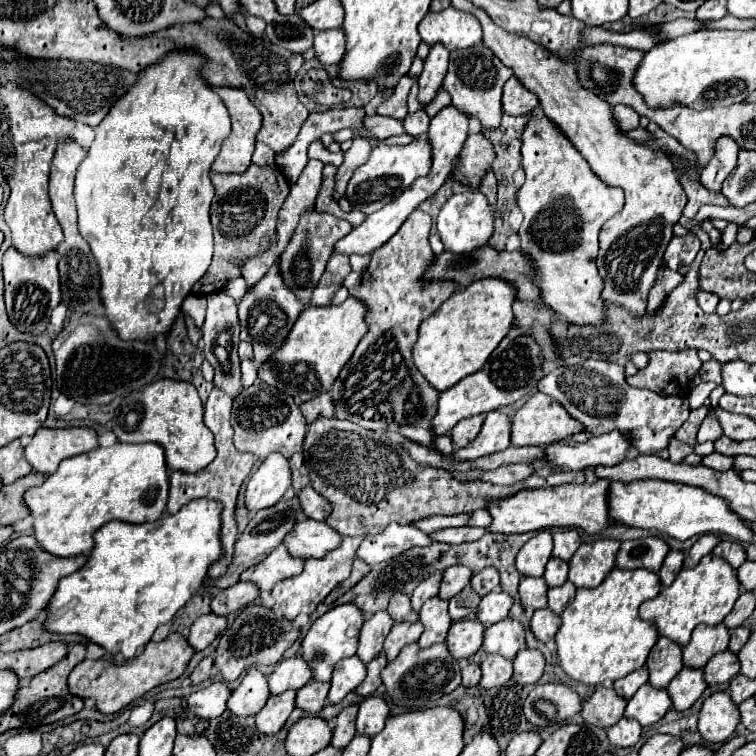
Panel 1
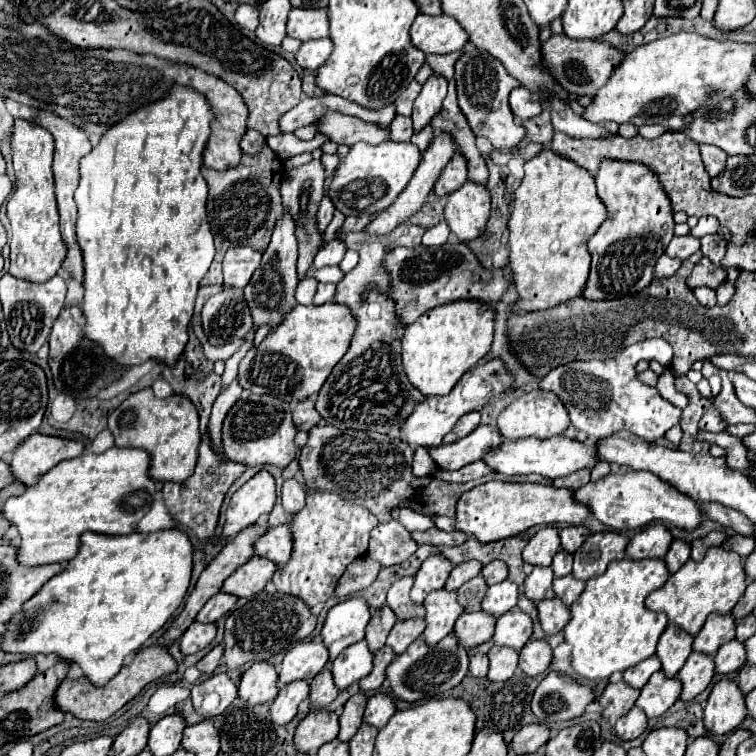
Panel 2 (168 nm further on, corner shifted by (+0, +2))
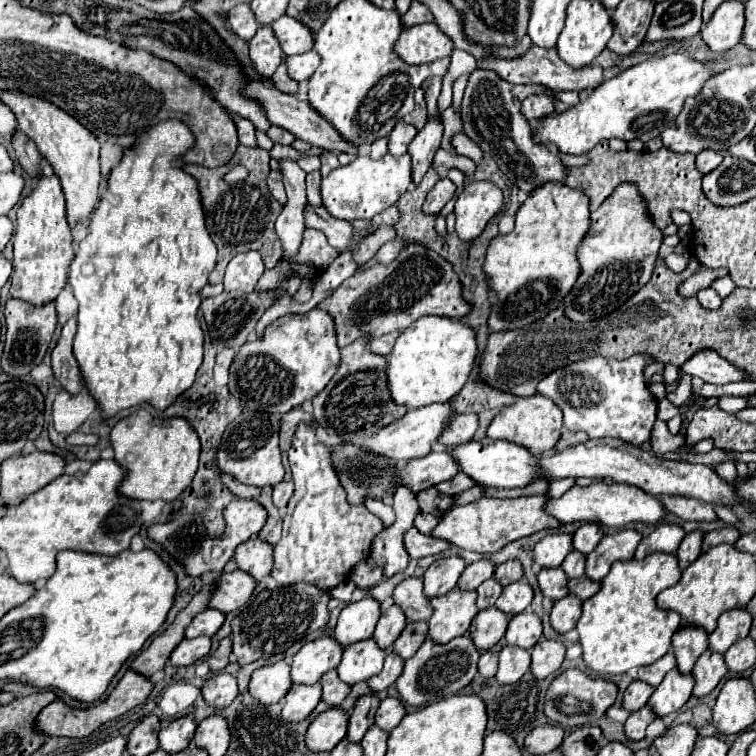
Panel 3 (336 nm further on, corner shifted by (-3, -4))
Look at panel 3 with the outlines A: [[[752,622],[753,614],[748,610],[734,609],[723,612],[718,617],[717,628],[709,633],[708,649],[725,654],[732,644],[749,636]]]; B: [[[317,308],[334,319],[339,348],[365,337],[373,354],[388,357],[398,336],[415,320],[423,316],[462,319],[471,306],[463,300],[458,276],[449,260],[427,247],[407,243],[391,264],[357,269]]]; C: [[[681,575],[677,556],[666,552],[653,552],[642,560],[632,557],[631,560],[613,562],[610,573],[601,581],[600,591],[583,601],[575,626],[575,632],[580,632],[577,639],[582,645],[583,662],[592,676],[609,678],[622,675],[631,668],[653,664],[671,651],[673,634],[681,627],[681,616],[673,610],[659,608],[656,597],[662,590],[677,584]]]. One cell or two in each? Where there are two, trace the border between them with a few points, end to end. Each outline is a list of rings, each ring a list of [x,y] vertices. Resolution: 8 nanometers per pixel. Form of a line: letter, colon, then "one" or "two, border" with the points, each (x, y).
A: one
B: one
C: one

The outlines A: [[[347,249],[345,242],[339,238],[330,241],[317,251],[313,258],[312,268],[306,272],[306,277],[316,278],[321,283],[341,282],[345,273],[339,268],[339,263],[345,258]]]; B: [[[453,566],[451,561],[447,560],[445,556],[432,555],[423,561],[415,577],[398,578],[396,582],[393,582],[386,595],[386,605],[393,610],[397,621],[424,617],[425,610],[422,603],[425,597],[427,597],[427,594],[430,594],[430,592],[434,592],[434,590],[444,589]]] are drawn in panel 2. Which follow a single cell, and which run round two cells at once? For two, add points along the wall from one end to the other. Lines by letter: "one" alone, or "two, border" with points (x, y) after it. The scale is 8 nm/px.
A: two, border (338, 266), (328, 264), (317, 269), (312, 267)
B: two, border (414, 577), (409, 590), (409, 597), (416, 603), (421, 604)

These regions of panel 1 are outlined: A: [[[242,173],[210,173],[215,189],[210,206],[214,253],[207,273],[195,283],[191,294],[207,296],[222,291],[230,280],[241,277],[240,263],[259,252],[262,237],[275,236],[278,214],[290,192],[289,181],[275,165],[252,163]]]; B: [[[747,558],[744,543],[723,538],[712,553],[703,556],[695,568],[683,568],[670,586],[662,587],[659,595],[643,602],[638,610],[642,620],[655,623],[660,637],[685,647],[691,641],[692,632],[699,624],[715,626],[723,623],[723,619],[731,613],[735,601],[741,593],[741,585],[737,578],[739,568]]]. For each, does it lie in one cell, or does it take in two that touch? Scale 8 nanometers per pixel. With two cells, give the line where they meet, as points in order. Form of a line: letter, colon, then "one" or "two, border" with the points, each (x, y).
A: one
B: two, border (711, 553), (719, 555), (735, 569)

